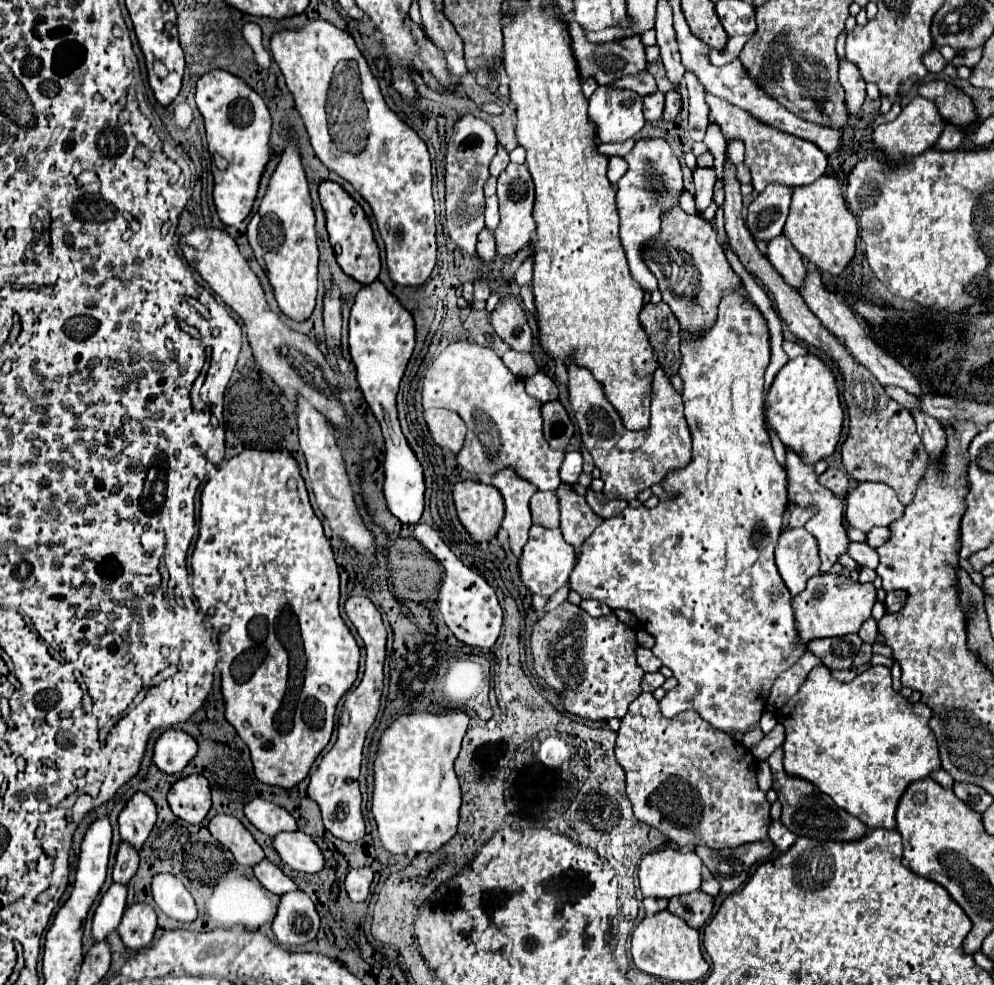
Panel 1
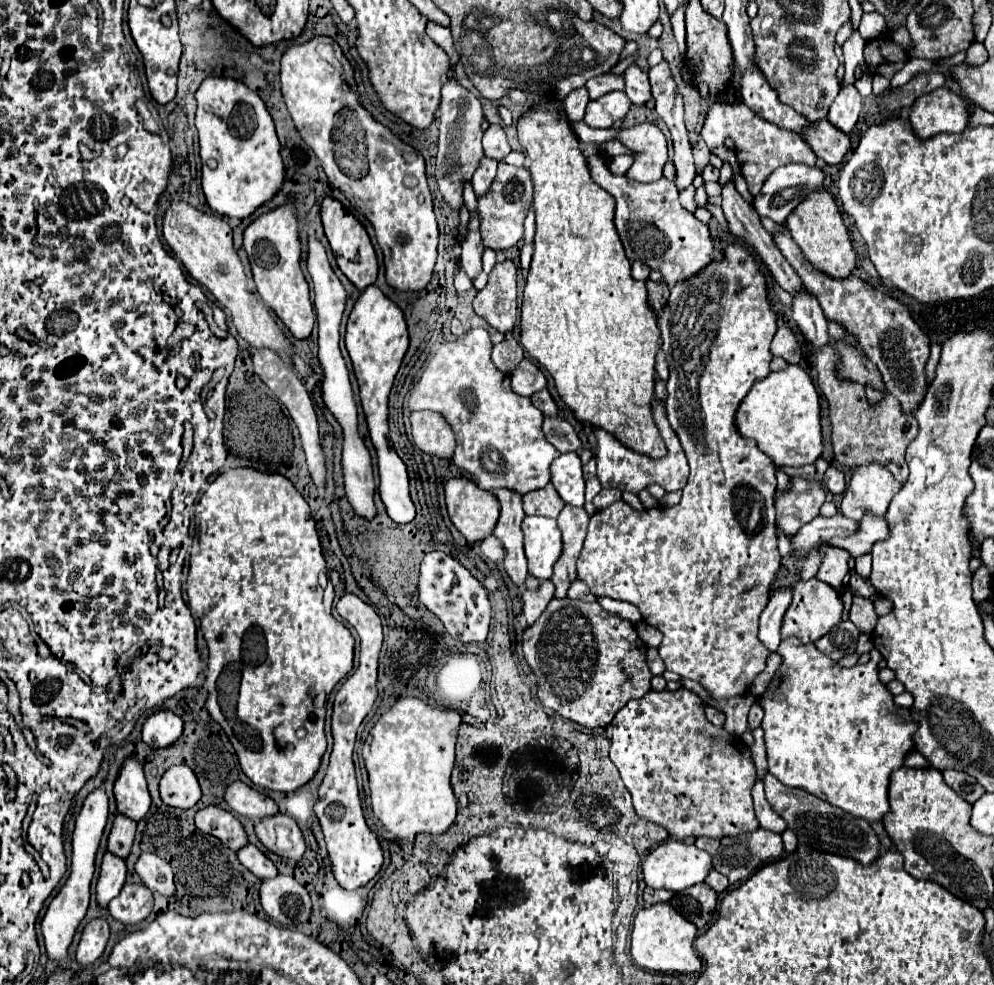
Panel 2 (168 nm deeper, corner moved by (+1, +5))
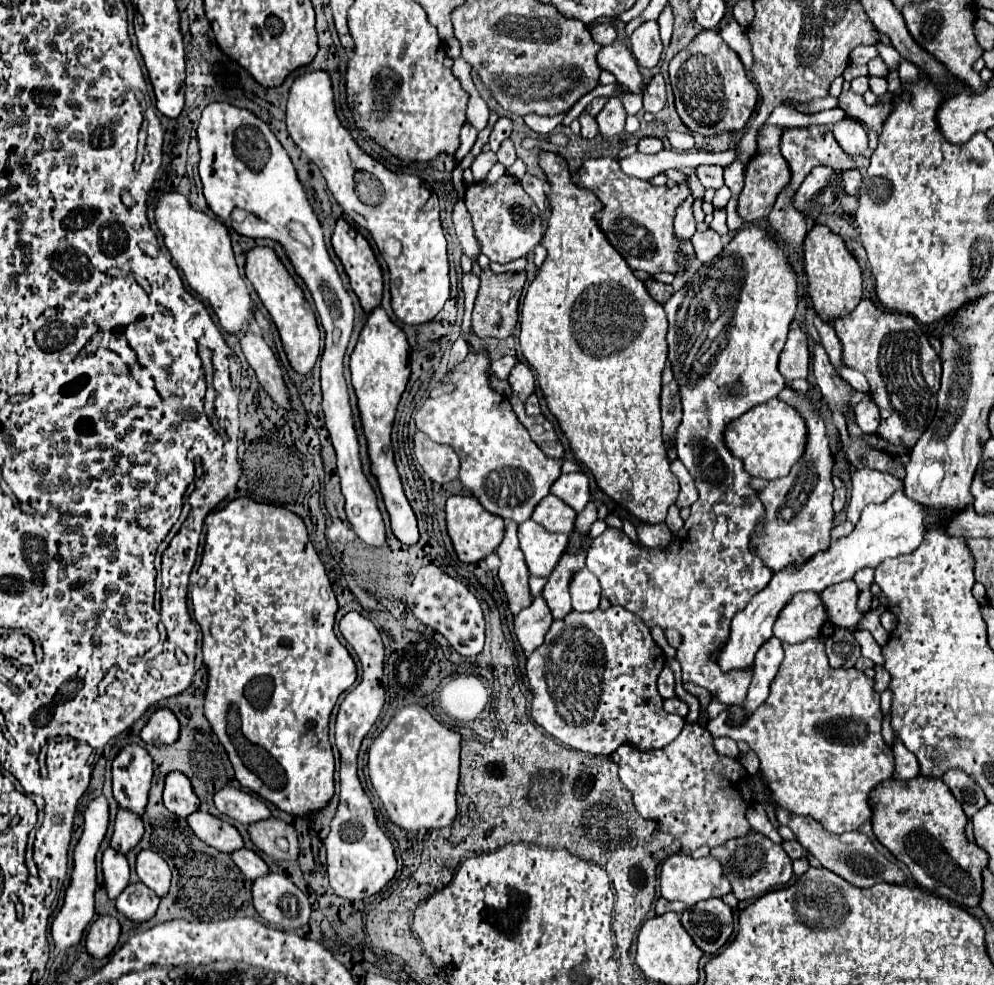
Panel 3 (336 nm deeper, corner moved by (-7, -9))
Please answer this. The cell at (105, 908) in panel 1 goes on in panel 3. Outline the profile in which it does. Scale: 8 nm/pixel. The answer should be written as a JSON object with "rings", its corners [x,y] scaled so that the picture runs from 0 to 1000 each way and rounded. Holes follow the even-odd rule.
{"rings":[[[107,861],[103,867],[103,885],[105,885],[109,910],[117,914],[121,904],[125,904],[125,899],[131,893],[131,879],[127,875],[127,869],[115,861]]]}

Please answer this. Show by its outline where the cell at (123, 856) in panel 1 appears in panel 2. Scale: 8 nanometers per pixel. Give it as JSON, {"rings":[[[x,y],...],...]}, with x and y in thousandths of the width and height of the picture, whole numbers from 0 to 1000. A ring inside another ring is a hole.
{"rings":[[[119,826],[115,830],[115,839],[109,849],[109,865],[119,871],[129,871],[135,855],[135,847],[137,847],[137,835],[135,832],[131,835],[131,830]]]}

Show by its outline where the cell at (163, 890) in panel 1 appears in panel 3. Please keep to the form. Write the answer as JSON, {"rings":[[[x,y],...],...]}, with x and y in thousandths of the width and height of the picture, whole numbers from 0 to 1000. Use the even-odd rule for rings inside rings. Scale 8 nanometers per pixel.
{"rings":[[[141,863],[137,869],[137,887],[139,891],[153,902],[159,910],[165,910],[171,902],[173,883],[169,877],[153,863]]]}

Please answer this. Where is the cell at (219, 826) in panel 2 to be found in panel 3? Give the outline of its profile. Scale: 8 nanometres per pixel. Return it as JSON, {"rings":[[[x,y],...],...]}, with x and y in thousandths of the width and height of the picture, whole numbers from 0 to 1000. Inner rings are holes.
{"rings":[[[193,824],[189,830],[189,839],[193,841],[193,845],[209,859],[221,863],[221,865],[227,865],[227,867],[233,867],[235,863],[243,861],[243,851],[239,847],[239,843],[229,837],[227,832],[221,832],[213,826],[207,826],[207,824]]]}

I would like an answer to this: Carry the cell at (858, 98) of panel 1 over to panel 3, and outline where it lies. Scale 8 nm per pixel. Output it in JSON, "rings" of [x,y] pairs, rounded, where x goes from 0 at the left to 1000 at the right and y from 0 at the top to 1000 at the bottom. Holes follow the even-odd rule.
{"rings":[[[849,120],[843,126],[839,126],[839,140],[845,146],[845,150],[855,158],[869,156],[873,150],[871,132],[865,124],[859,124],[855,120]]]}

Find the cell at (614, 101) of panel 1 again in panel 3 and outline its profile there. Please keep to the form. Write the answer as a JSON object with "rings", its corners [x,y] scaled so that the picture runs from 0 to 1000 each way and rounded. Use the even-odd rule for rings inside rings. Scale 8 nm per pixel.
{"rings":[[[614,99],[600,118],[604,136],[610,140],[622,138],[628,132],[628,122],[630,122],[630,112],[622,99]]]}

